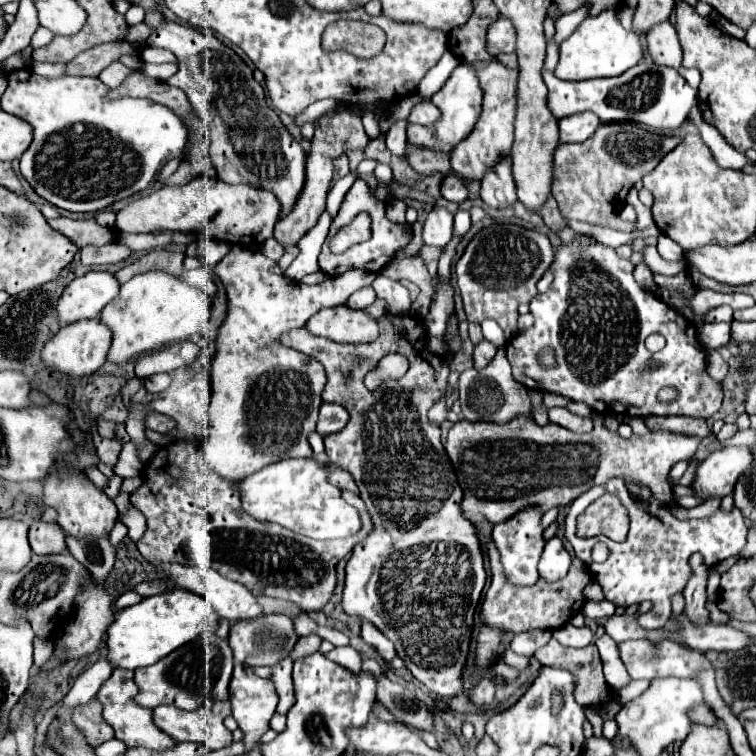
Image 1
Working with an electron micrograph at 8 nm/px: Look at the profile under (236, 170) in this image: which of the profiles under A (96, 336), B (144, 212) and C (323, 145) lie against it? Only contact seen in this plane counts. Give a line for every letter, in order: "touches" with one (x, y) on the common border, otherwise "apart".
A: apart
B: touches (236, 184)
C: touches (300, 192)

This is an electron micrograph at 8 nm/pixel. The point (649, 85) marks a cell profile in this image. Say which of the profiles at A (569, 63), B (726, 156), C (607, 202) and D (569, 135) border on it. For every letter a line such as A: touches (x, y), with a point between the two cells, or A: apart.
A: touches (584, 79)
B: touches (690, 111)
C: touches (619, 122)
D: touches (583, 111)

